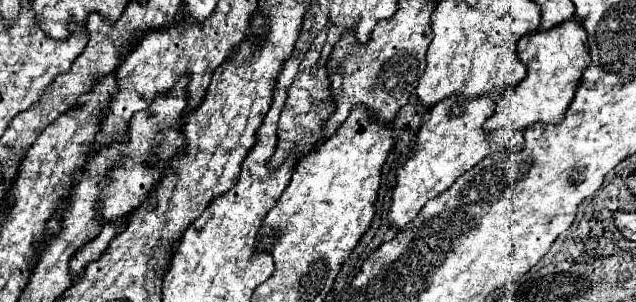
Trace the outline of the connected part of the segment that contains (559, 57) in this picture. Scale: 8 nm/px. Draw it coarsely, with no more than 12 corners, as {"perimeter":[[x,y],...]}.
{"perimeter":[[576,16],[524,36],[486,130],[562,122],[590,64]]}

